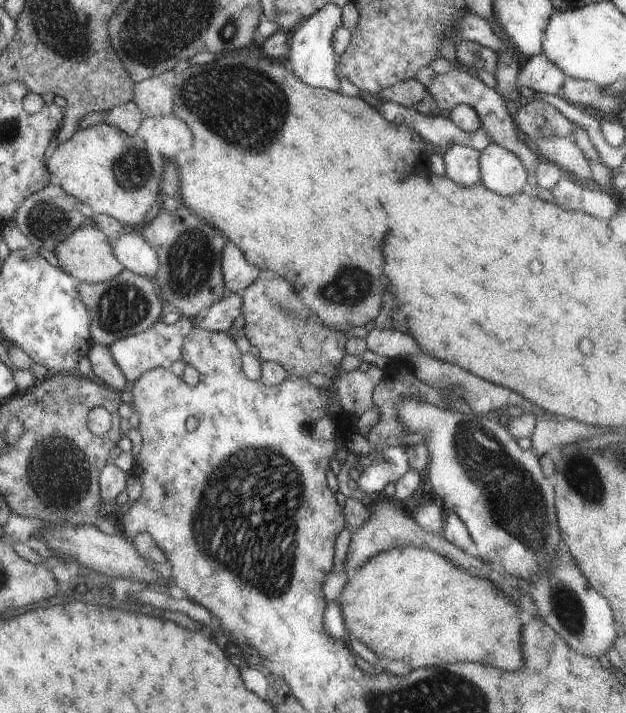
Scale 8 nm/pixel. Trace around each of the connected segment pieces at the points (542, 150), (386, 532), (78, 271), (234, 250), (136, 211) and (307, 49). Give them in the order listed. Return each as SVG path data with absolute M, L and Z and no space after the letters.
M543 138L536 141L535 148L543 159L550 160L579 180L584 182L593 180L589 162L569 138Z
M383 500L383 502L377 502L375 506L370 507L372 508L370 508L371 514L369 514L369 518L364 520L363 524L350 536L349 545L343 559L343 572L347 577L350 575L351 570L358 569L362 563L369 560L371 556L379 554L379 552L395 547L417 547L443 556L445 560L450 560L451 564L463 568L465 572L471 572L471 576L478 576L479 578L483 578L483 580L487 580L487 582L493 582L495 588L499 588L505 596L514 598L516 595L518 588L517 578L507 574L499 564L493 564L489 560L483 560L479 556L471 556L464 553L450 542L447 542L447 540L443 540L440 534L425 532L406 514L405 507L399 505L396 501L388 500L385 502Z
M83 224L71 232L65 240L59 240L53 254L57 258L58 268L82 283L105 282L123 269L123 266L113 256L108 236L93 225Z
M229 241L221 248L219 262L223 286L227 290L225 294L239 293L243 288L247 288L260 271L256 266L249 264L239 252L239 248Z
M100 122L77 129L63 144L57 144L51 156L45 160L45 166L49 175L67 196L87 204L96 215L105 215L117 220L127 230L138 230L143 224L145 212L151 208L155 196L160 193L160 176L165 161L160 154L149 153L140 142L133 140L133 135Z
M329 2L288 32L288 53L284 63L301 83L339 93L339 80L335 80L336 63L333 58L335 53L331 46L331 36L335 27L340 25L340 20L341 7Z

